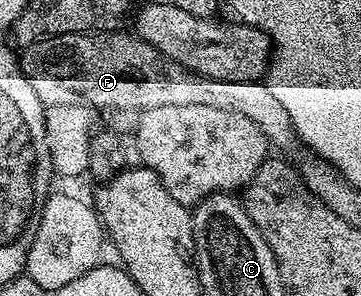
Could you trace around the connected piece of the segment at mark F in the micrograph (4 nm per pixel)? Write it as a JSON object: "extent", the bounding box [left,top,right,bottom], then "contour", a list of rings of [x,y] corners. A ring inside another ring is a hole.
{"extent":[19,30,298,152],"contour":[[[124,30],[62,34],[37,40],[23,49],[24,56],[22,52],[19,57],[20,71],[40,103],[48,108],[82,106],[143,114],[158,110],[158,106],[210,106],[214,110],[237,112],[254,122],[273,149],[292,152],[298,148],[292,120],[270,94],[267,83],[222,82],[197,76],[168,60],[144,40],[120,31]]]}

